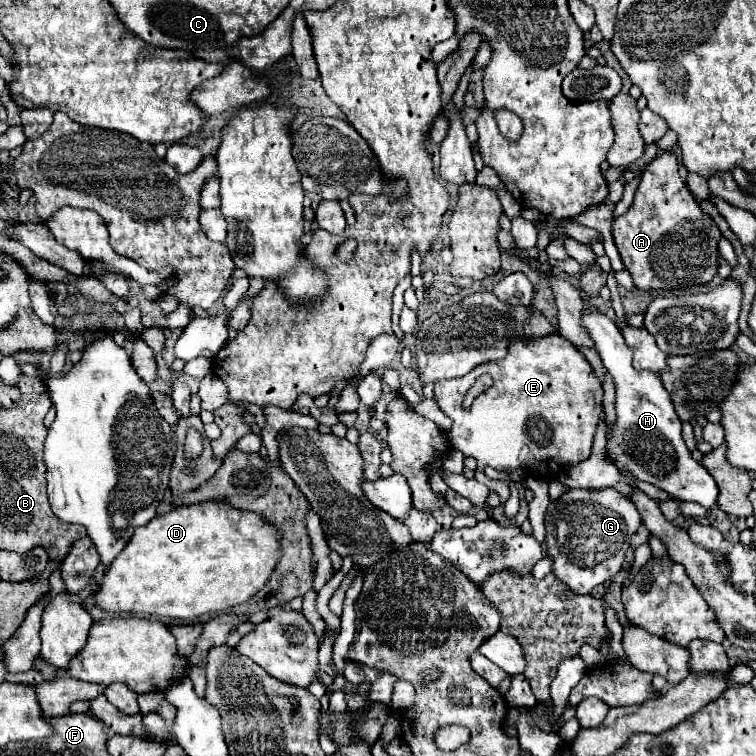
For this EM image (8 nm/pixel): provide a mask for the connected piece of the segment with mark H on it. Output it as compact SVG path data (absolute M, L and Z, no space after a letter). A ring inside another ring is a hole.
M583 303L581 327L587 331L589 339L593 341L607 373L615 383L615 413L617 419L611 425L607 437L607 459L619 469L631 473L639 481L647 481L671 497L695 501L705 509L715 507L717 501L717 485L709 471L697 463L683 437L681 437L681 421L673 409L671 397L661 385L659 375L649 371L635 371L631 365L633 353L625 345L619 327L607 319L597 307Z

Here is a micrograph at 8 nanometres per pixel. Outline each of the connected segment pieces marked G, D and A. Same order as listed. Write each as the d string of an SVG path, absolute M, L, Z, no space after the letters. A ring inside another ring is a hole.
M567 489L557 501L551 501L545 511L545 547L547 555L553 559L553 575L559 581L565 581L575 593L593 593L593 589L611 579L623 565L625 551L633 533L643 525L643 519L627 495L621 495L617 489Z
M217 499L201 501L201 503L195 503L195 505L181 505L181 507L171 509L165 515L155 517L153 521L149 521L147 525L143 525L135 531L129 545L117 555L113 565L105 571L103 581L101 581L101 589L95 593L97 595L97 607L105 609L105 611L113 611L113 613L145 613L145 615L159 615L159 617L173 617L173 619L195 619L195 617L201 617L205 613L223 613L229 607L245 603L251 597L255 597L265 587L265 583L269 581L279 559L281 559L281 533L277 533L275 525L265 521L261 517L261 513L241 511L241 509L227 505L225 501L217 501Z
M661 153L647 165L631 207L613 221L613 237L625 269L641 291L703 285L717 273L717 241L721 231L715 221L701 211L681 181L673 153Z

